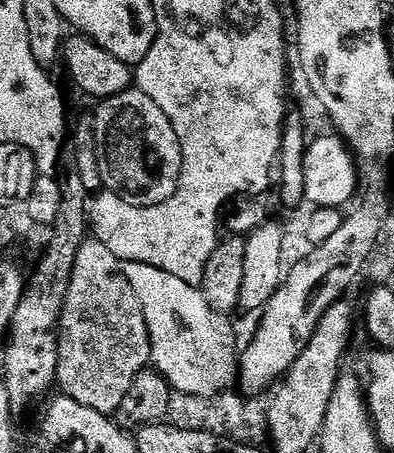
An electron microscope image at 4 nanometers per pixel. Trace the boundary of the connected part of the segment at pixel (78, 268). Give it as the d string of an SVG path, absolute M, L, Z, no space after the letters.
M86 238L82 240L79 250L75 254L75 266L71 270L71 282L67 286L65 305L61 311L61 319L59 321L59 335L57 337L56 387L58 389L61 387L62 390L65 391L64 395L68 397L68 399L73 400L79 406L90 407L91 410L95 410L99 414L109 418L119 410L119 404L123 402L125 396L127 396L127 392L129 388L131 388L132 382L134 382L138 373L146 371L147 363L149 361L149 338L144 322L144 316L141 313L141 309L135 303L134 297L131 295L126 281L119 275L119 262L115 258L115 254L111 254L111 250L107 250L107 246L103 246L103 242L97 238Z

